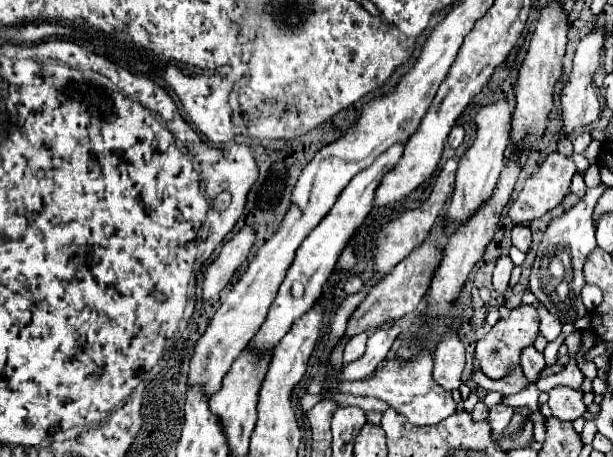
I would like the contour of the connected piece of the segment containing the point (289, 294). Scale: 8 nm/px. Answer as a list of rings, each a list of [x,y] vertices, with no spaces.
[[[396,142],[394,146],[390,146],[386,152],[382,152],[368,168],[364,168],[362,172],[358,172],[350,184],[344,188],[344,192],[340,192],[336,204],[332,206],[332,212],[328,212],[328,216],[324,216],[324,220],[318,224],[316,230],[312,230],[308,234],[308,238],[300,244],[300,248],[296,250],[296,258],[292,262],[292,266],[288,268],[288,274],[284,278],[284,282],[280,284],[280,290],[270,306],[268,318],[262,324],[262,328],[258,330],[258,334],[250,340],[248,348],[258,354],[264,356],[268,352],[274,352],[274,348],[280,344],[280,340],[290,332],[292,324],[304,316],[304,312],[308,312],[312,308],[312,304],[316,304],[322,296],[322,288],[328,282],[340,252],[346,248],[348,240],[352,238],[352,234],[356,232],[356,228],[362,226],[364,218],[370,214],[372,210],[372,202],[376,196],[376,190],[382,182],[382,178],[398,164],[398,160],[404,154],[404,142]]]

